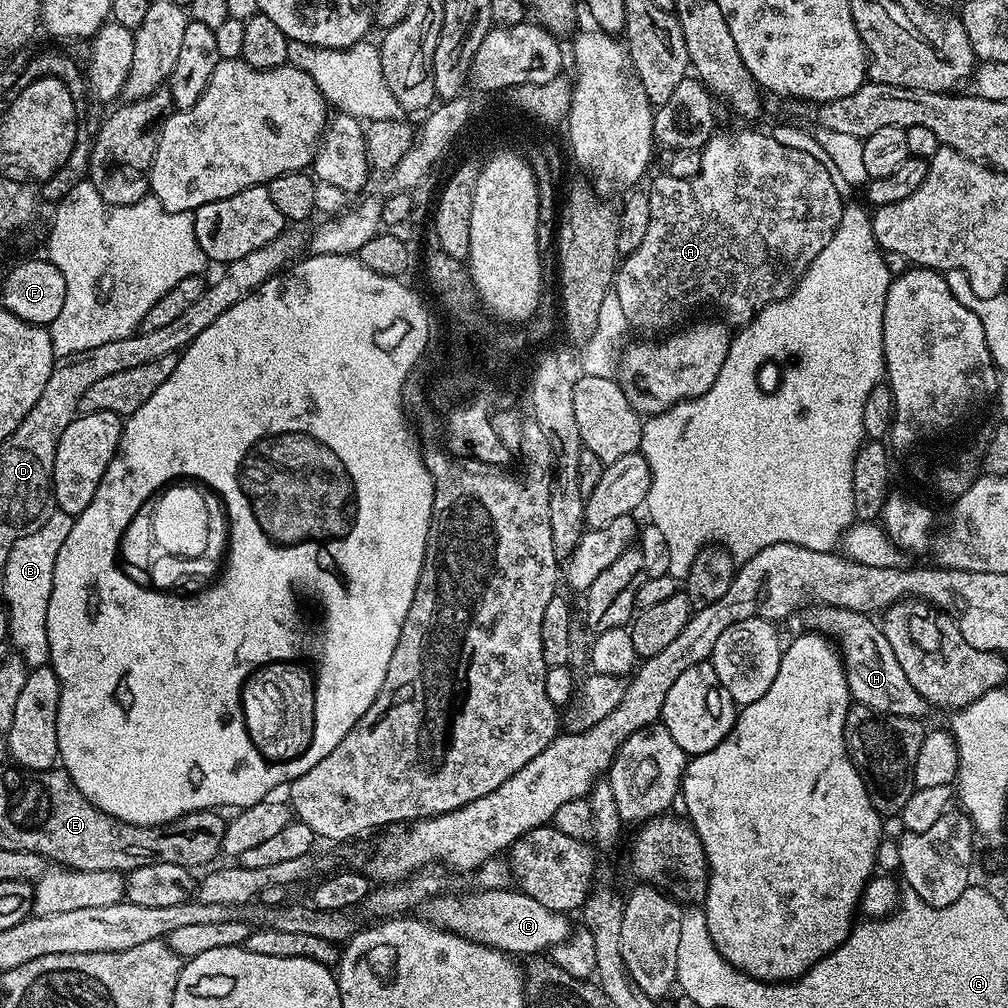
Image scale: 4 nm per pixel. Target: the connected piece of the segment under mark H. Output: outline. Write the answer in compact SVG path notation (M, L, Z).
M812 607L807 609L807 627L834 641L844 662L844 672L848 675L849 697L855 703L875 712L924 718L930 711L928 701L914 690L914 686L910 686L910 678L906 678L902 666L898 666L898 658L894 658L894 650L890 650L890 642L886 642L883 627L877 621L875 624L871 615L845 608Z

